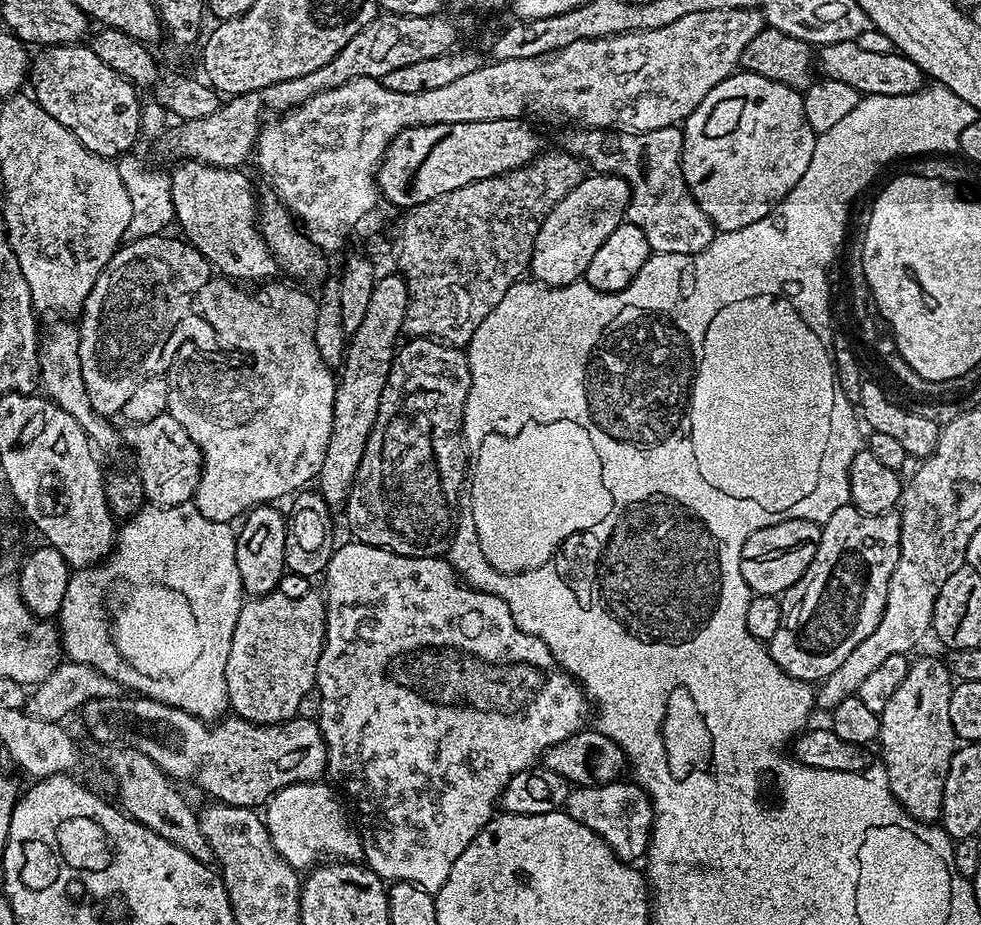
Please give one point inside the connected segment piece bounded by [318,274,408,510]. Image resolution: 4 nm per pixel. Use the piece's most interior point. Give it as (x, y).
(370, 350)

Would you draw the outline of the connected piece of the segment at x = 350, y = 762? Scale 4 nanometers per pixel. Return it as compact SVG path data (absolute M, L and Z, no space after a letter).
M347 543L333 551L322 576L324 649L318 658L315 691L320 692L318 723L328 751L326 772L329 777L333 776L331 779L338 785L350 808L352 803L354 824L364 847L367 867L378 873L385 882L410 882L435 894L442 890L446 878L450 878L450 870L454 862L458 862L458 854L462 854L462 850L466 850L475 836L494 819L494 805L499 801L500 791L506 782L510 782L514 774L529 771L550 746L581 731L585 727L584 715L588 708L590 712L590 700L583 688L557 663L552 651L539 638L526 634L518 627L506 601L465 584L455 567L447 564L447 559L439 556L403 556L369 544Z

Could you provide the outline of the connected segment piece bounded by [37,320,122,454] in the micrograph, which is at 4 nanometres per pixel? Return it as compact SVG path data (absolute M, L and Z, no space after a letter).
M58 320L51 326L48 333L43 333L37 345L39 354L38 380L43 393L53 404L58 405L83 428L93 447L99 453L114 454L122 448L122 436L114 428L114 423L109 417L102 416L94 410L90 403L90 396L86 392L86 384L82 379L81 356L78 354L80 345L79 327L68 320Z

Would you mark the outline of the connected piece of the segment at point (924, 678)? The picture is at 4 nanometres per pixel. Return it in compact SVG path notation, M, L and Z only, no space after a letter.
M920 656L908 665L906 678L890 694L886 706L879 712L880 756L888 775L886 787L907 815L921 822L936 822L944 805L946 774L958 741L954 726L950 726L950 694L954 678L943 659Z

